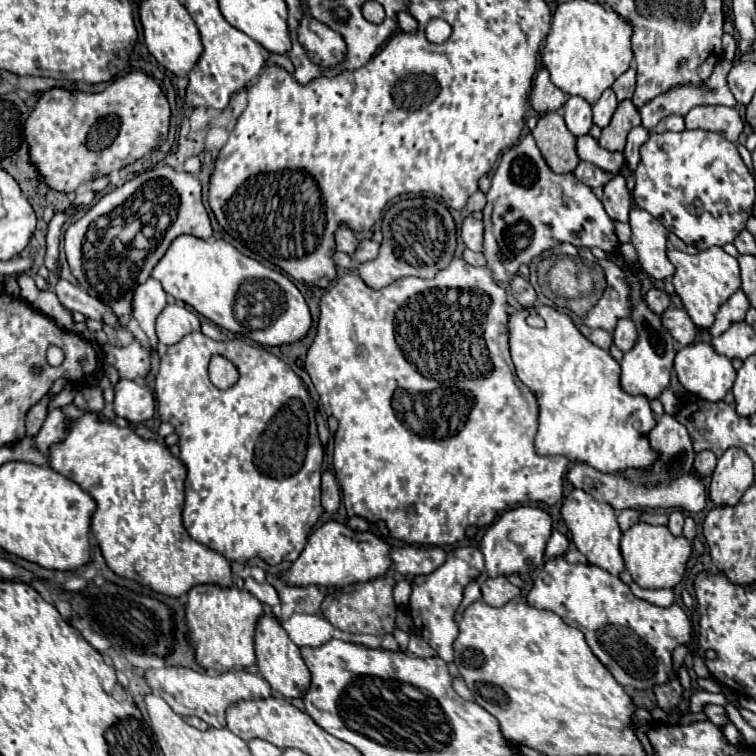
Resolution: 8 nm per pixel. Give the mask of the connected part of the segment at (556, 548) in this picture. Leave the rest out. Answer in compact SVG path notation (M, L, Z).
M552 532L548 544L546 544L546 558L562 556L568 550L568 538L560 532Z

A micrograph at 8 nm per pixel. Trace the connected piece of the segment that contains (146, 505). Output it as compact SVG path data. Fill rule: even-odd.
M84 412L80 418L68 418L66 438L50 446L50 468L82 486L94 500L94 526L92 534L100 544L102 556L112 572L150 586L168 596L184 596L198 584L232 586L230 562L212 548L190 538L182 526L182 462L158 440L144 440L132 428L120 428L106 422L98 412Z

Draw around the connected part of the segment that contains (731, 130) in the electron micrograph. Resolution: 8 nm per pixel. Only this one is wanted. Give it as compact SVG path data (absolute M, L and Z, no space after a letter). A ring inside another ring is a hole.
M696 106L684 116L684 120L688 130L700 128L720 132L730 142L736 142L744 128L740 114L728 106Z

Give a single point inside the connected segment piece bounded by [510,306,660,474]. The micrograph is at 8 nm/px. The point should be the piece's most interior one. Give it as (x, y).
(585, 415)

